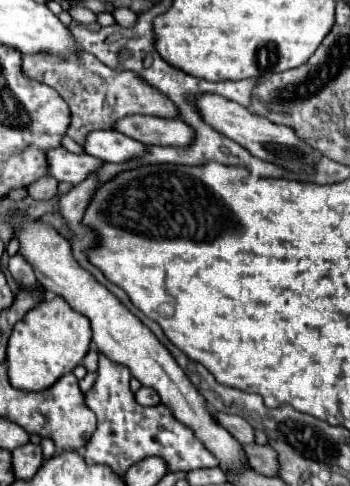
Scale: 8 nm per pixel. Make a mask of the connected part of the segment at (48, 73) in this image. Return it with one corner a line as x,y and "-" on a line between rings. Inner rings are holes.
80,51
80,57
76,57
76,61
60,61
60,57
26,57
24,71
28,73
28,77
54,87
70,105
72,123
68,137
72,137
78,145
86,143
88,133
98,129
114,129
116,121
128,115
152,115
162,119
180,117
174,101
170,101
162,91
152,89
152,85
142,77
136,77
136,73
132,71
114,71
110,67
104,67
96,57
84,51

